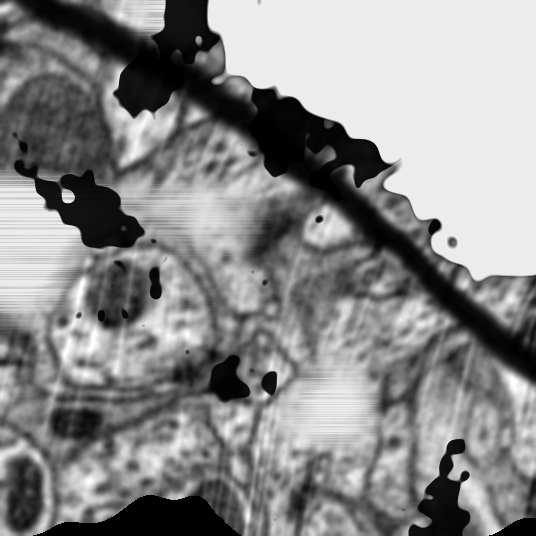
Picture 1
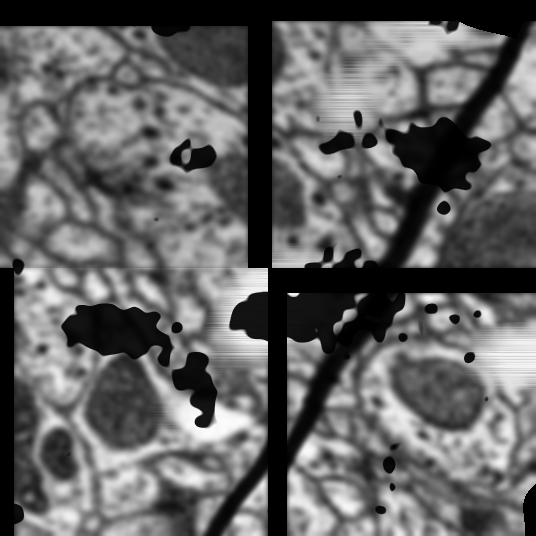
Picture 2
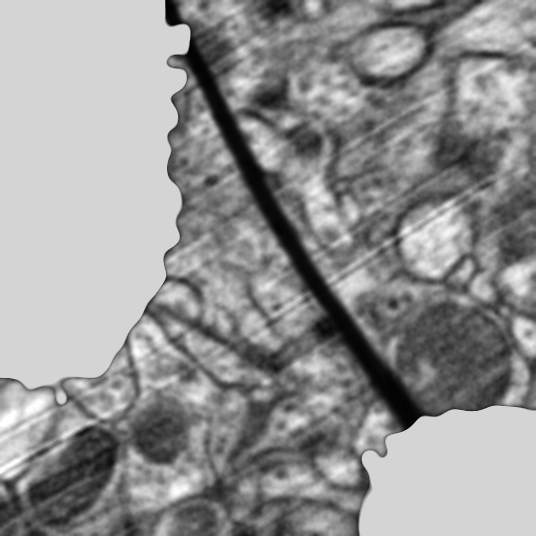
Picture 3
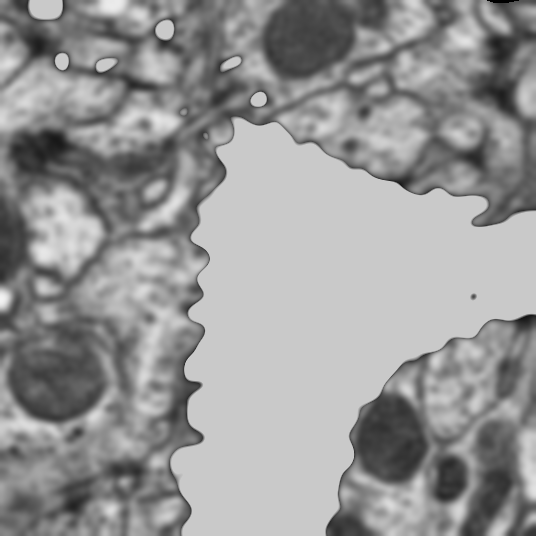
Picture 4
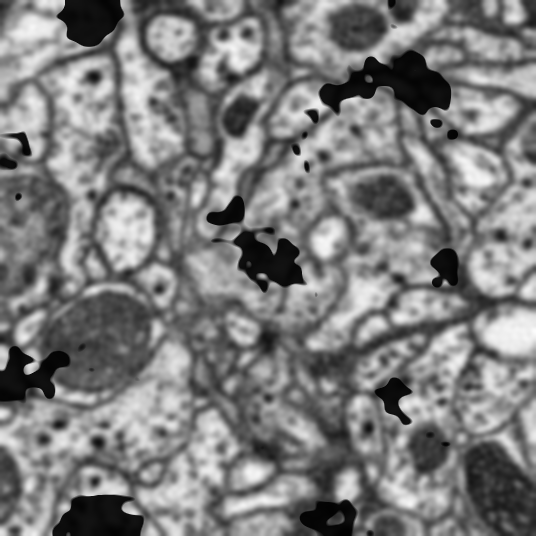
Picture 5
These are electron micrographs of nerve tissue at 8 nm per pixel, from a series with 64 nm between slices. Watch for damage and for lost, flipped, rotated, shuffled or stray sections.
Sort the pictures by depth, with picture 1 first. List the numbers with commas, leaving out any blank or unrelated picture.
1, 2, 4, 3, 5

